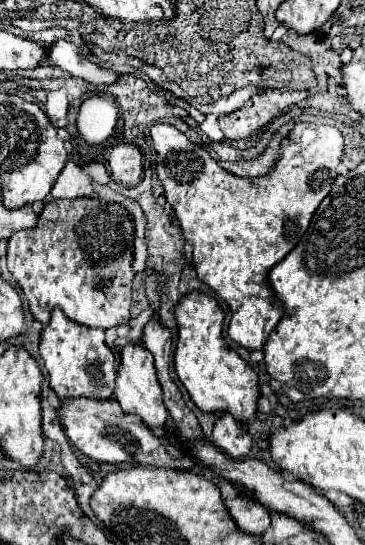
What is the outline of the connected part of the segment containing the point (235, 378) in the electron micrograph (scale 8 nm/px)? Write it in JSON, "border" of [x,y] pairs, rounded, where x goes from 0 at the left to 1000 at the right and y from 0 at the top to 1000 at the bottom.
{"border":[[[529,534],[501,541],[474,567],[485,589],[485,637],[474,651],[479,684],[501,710],[512,714],[523,736],[567,758],[627,754],[655,772],[693,772],[704,754],[710,699],[704,684],[677,662],[666,662],[644,644],[633,644],[611,626],[611,571],[589,545]]]}

